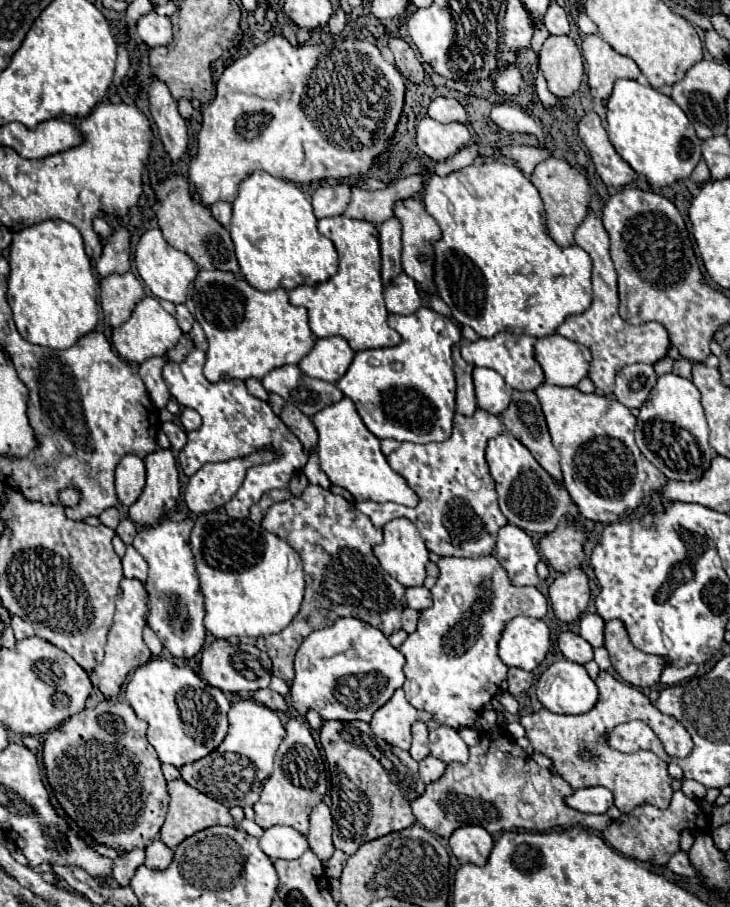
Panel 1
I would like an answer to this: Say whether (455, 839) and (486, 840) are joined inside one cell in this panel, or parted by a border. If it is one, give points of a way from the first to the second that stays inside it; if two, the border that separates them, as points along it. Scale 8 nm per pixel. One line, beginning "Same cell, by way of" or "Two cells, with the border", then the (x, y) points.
Same cell, by way of (467, 830)

